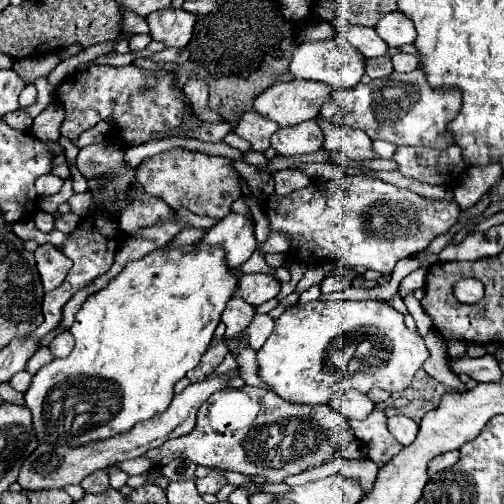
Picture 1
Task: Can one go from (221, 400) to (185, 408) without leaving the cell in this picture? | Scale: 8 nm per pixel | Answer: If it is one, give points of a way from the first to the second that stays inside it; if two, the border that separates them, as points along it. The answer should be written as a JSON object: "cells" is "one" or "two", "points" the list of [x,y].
{"cells":"two","points":[[165,442],[188,434],[195,428],[200,405],[203,405],[204,401],[207,401],[208,397],[211,397],[216,391],[225,389],[227,386]]}

